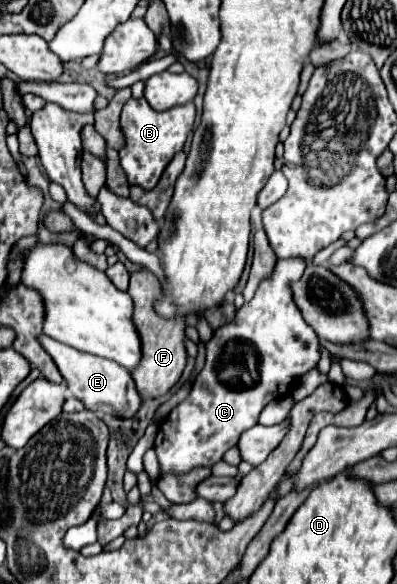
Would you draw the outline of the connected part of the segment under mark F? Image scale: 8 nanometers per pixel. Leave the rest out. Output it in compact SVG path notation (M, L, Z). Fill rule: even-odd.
M145 269L135 271L131 275L127 293L133 299L133 323L135 329L139 331L139 339L143 341L143 359L139 361L139 367L131 371L131 377L135 379L135 387L139 387L139 395L143 395L143 399L157 399L165 395L181 379L181 373L185 369L187 353L185 353L183 339L185 339L187 323L183 319L161 319L155 313L153 303L157 295L161 297L161 285L153 273Z

